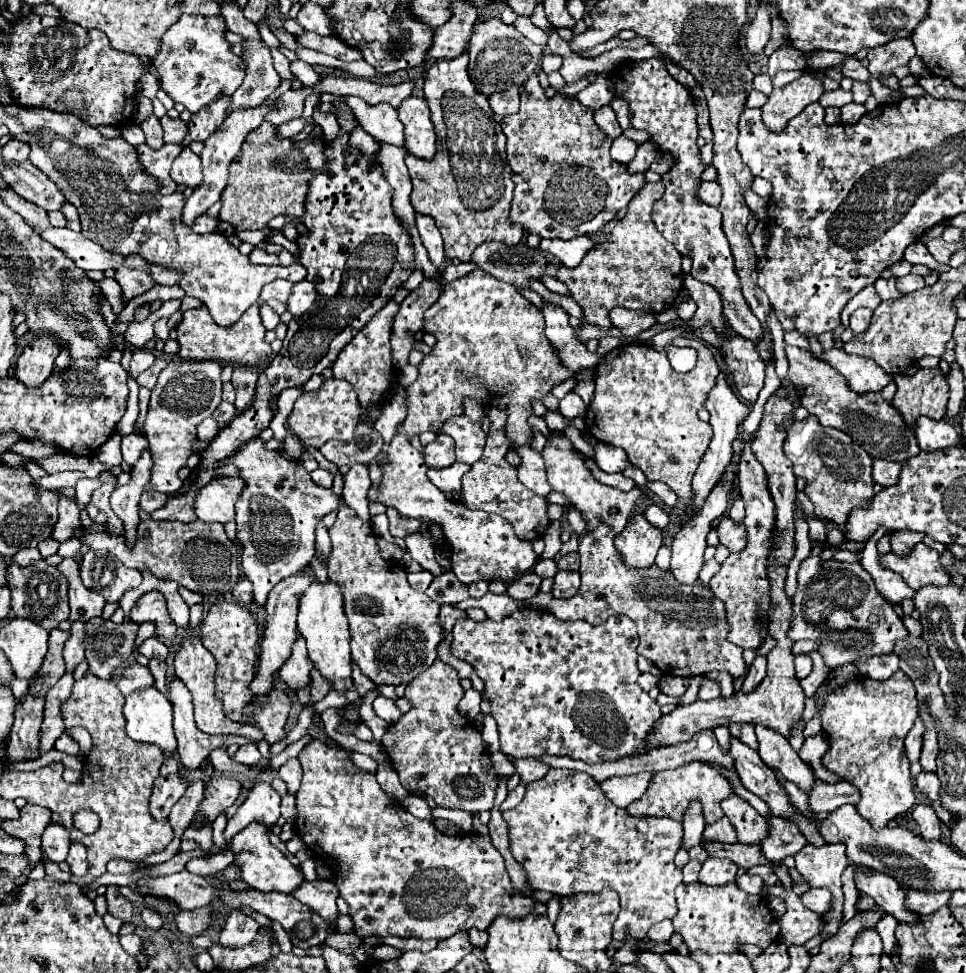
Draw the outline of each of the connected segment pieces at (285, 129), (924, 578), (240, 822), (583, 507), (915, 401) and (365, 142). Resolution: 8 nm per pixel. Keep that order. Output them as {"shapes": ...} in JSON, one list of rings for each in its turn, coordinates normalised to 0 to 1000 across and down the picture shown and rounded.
{"shapes":[[[[302,122],[302,124],[298,124],[298,126],[290,128],[290,131],[286,131],[286,135],[288,135],[288,143],[302,141],[302,139],[311,137],[311,135],[315,133],[315,128],[317,128],[317,122]]],[[[950,558],[946,566],[940,572],[928,572],[925,568],[919,568],[911,572],[913,581],[934,591],[934,595],[950,607],[950,603],[959,601],[983,601],[983,591],[973,581],[971,566],[963,564],[957,558]]],[[[265,805],[257,821],[248,827],[244,838],[236,844],[232,860],[238,862],[259,846],[267,844],[275,850],[282,850],[290,840],[290,817],[277,805]]],[[[569,443],[569,449],[561,461],[561,470],[565,474],[565,484],[567,484],[567,494],[571,498],[573,505],[580,505],[584,507],[592,519],[611,533],[611,540],[613,544],[621,542],[621,538],[625,535],[629,542],[634,542],[636,548],[642,548],[644,542],[648,542],[650,538],[650,529],[654,527],[654,521],[658,517],[658,513],[665,509],[665,505],[658,501],[650,507],[638,503],[638,501],[629,501],[629,498],[623,498],[619,496],[615,490],[613,490],[613,484],[607,480],[605,472],[600,470],[600,466],[594,461],[592,453],[586,449],[586,447],[573,447]]],[[[971,377],[950,379],[944,387],[928,385],[925,394],[930,402],[923,416],[934,424],[940,439],[946,439],[948,431],[954,427],[963,431],[975,431],[979,427],[983,398]]],[[[369,131],[369,133],[364,135],[362,147],[364,147],[366,151],[371,151],[379,163],[387,165],[387,159],[389,159],[389,155],[391,155],[391,145],[383,143],[383,139],[379,139],[379,135],[377,135],[375,131]]]]}

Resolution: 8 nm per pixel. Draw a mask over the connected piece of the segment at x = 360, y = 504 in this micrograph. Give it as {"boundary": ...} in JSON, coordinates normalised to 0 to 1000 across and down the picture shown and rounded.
{"boundary":[[[366,478],[356,486],[356,503],[354,503],[354,513],[358,515],[360,521],[369,523],[371,531],[375,535],[383,535],[381,529],[381,513],[379,507],[383,503],[385,494],[381,490],[381,480],[379,478]]]}

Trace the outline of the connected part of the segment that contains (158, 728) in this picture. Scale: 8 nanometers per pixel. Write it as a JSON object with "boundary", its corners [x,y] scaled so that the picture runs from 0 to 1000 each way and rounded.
{"boundary":[[[159,706],[141,710],[128,720],[130,753],[139,762],[168,768],[174,776],[182,772],[178,749],[178,723]]]}

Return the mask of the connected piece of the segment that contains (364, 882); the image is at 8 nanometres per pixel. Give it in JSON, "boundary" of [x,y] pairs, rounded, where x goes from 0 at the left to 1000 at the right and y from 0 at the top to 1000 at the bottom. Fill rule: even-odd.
{"boundary":[[[325,760],[323,764],[319,764],[311,776],[308,776],[311,784],[313,784],[313,790],[315,790],[315,799],[313,799],[313,809],[306,817],[306,831],[308,831],[308,838],[306,838],[306,852],[308,852],[308,858],[313,860],[313,864],[319,868],[319,873],[331,881],[337,889],[342,887],[342,893],[348,901],[348,912],[350,912],[350,918],[352,922],[360,928],[362,932],[362,942],[366,947],[366,959],[373,961],[373,965],[377,963],[383,963],[383,961],[389,961],[389,963],[400,963],[400,961],[410,961],[410,963],[433,963],[433,965],[464,965],[468,961],[472,961],[474,957],[487,957],[489,953],[493,955],[503,955],[513,942],[518,940],[524,940],[524,942],[542,942],[551,936],[553,932],[553,926],[545,920],[540,920],[538,916],[532,916],[530,908],[528,908],[528,901],[524,899],[524,891],[522,891],[522,883],[520,879],[509,871],[507,866],[507,860],[505,858],[493,858],[493,856],[487,856],[487,858],[480,858],[480,860],[462,860],[458,858],[449,848],[447,844],[443,842],[433,842],[429,838],[424,838],[412,823],[404,821],[391,807],[387,794],[381,794],[381,792],[375,792],[371,790],[364,782],[362,782],[362,774],[358,770],[354,770],[352,766],[350,768],[340,768],[335,762],[331,760]]]}

